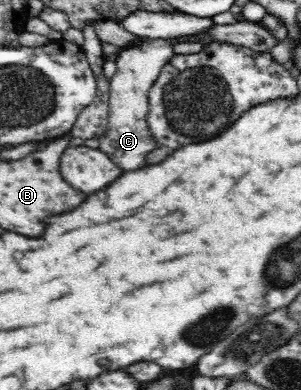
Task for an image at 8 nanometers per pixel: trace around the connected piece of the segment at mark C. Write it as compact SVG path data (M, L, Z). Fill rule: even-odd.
M142 38L131 44L119 48L108 42L101 42L103 54L116 52L115 64L117 72L109 81L109 118L108 129L99 139L99 150L109 155L109 158L123 170L137 170L143 168L147 154L157 148L155 139L148 129L148 96L150 88L160 76L161 68L170 61L175 54L175 46L180 42L173 38Z

